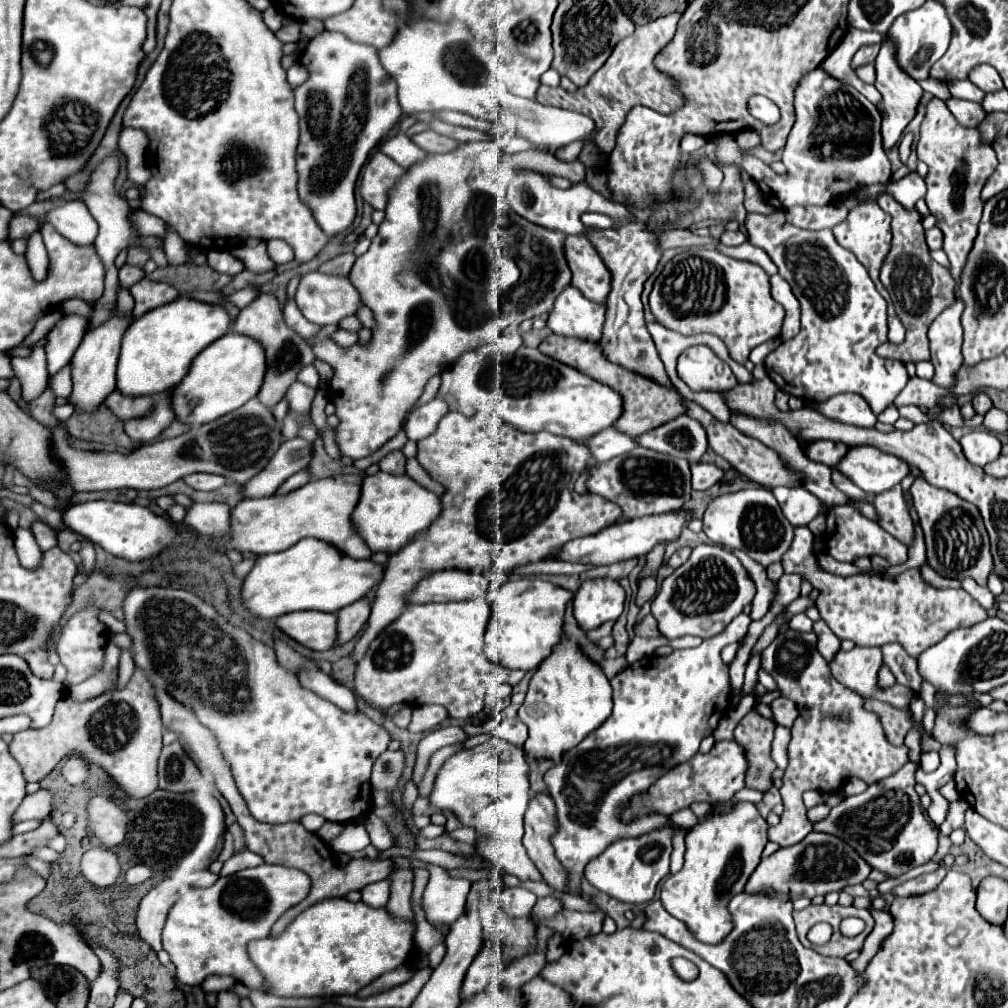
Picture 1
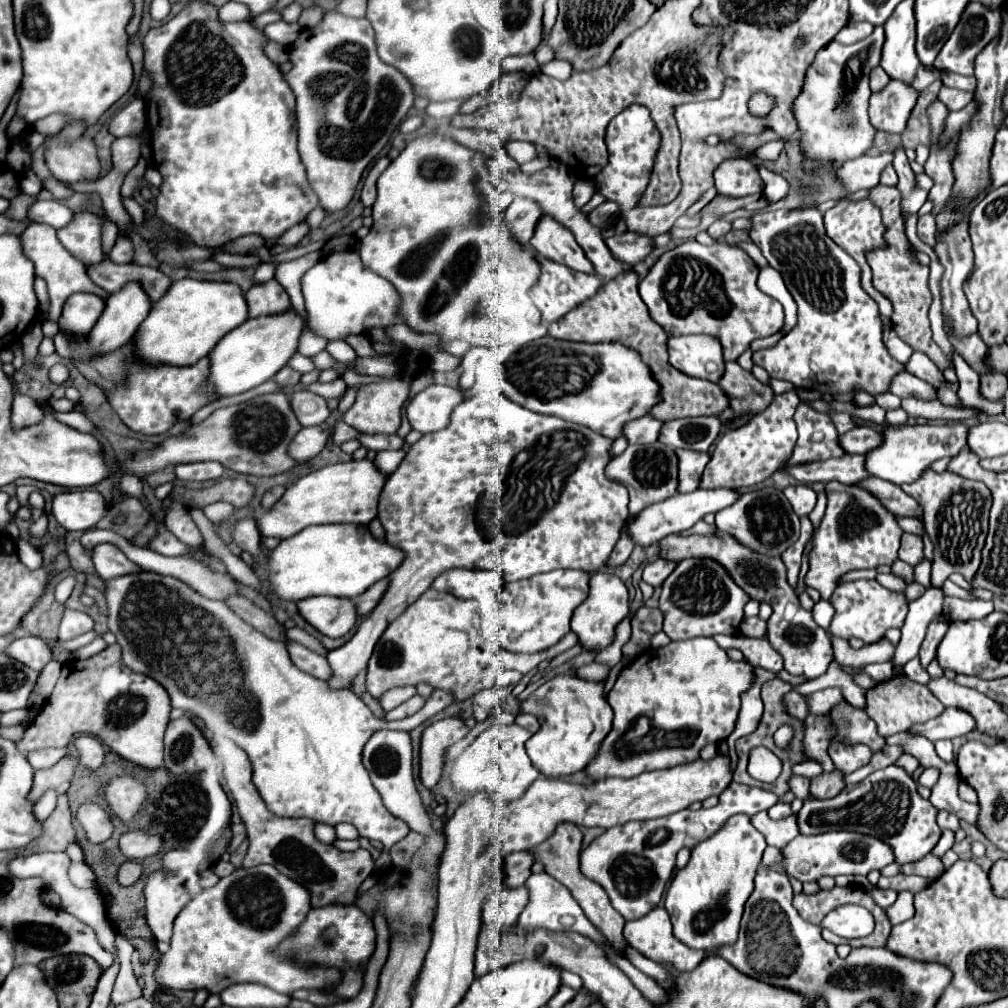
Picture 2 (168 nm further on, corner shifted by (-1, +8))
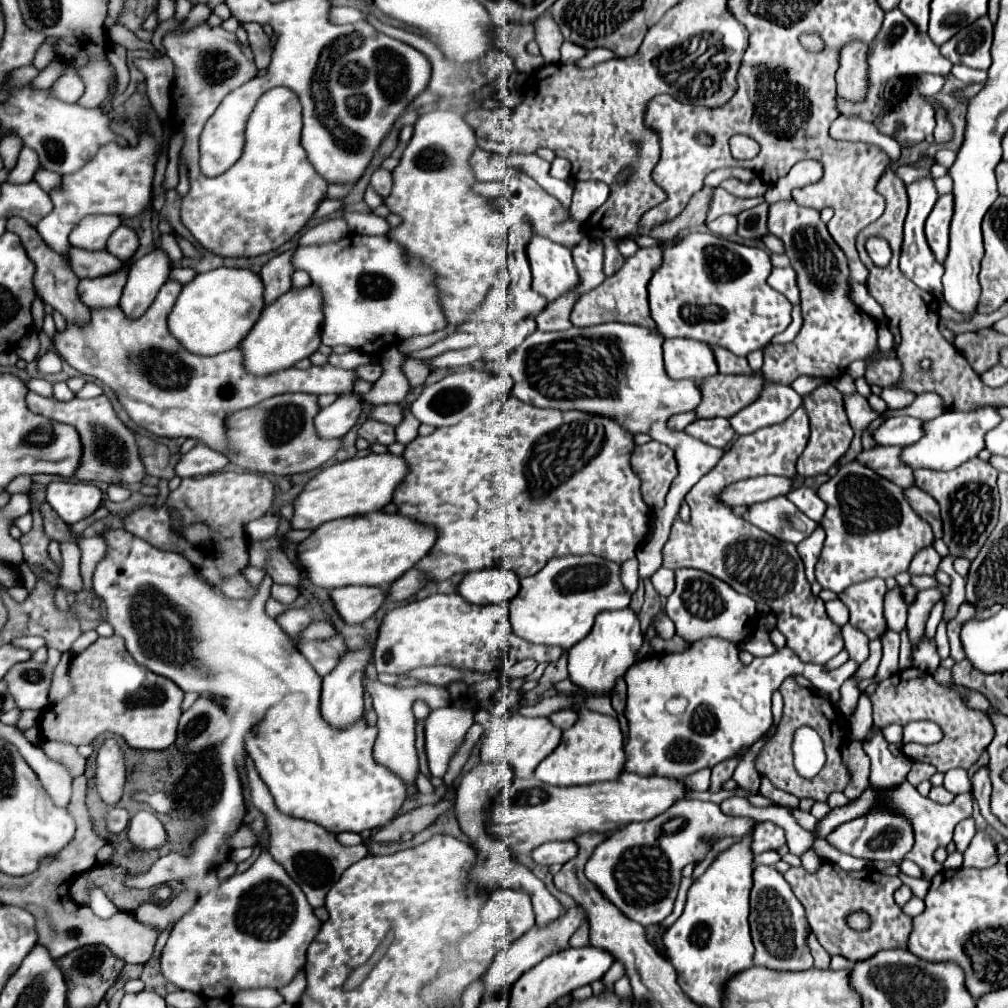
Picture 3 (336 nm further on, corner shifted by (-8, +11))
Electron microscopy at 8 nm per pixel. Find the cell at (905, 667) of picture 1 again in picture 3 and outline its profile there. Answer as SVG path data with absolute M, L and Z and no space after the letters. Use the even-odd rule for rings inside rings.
M901 588L889 590L885 596L885 622L887 630L901 632L907 624L907 606L901 596Z

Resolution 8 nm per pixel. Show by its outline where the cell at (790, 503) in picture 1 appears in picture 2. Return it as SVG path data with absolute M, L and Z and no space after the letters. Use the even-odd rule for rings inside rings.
M790 485L784 489L784 495L788 497L796 515L800 515L800 517L810 515L816 505L816 493L808 485Z

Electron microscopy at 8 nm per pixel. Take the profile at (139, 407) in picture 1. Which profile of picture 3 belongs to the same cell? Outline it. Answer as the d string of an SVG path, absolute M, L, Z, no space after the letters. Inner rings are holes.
M13 216L7 220L7 232L13 232L21 238L21 244L27 252L27 256L35 262L35 276L33 276L33 286L37 296L41 296L41 300L45 304L51 304L55 310L59 310L67 322L71 324L85 324L89 318L89 308L79 300L79 292L77 292L77 284L79 278L75 276L75 272L71 272L69 264L65 262L63 256L59 256L57 252L51 252L51 248L47 248L47 244L43 244L43 238L35 232L33 226L29 226L25 220Z

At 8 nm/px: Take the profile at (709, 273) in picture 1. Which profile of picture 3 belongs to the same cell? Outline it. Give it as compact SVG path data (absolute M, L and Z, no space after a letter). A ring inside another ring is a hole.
M691 232L665 248L663 264L649 282L651 318L655 320L659 334L665 338L693 338L723 346L737 356L747 356L749 352L769 344L775 334L783 332L791 324L791 302L767 286L771 270L771 258L761 248L743 246L711 232Z

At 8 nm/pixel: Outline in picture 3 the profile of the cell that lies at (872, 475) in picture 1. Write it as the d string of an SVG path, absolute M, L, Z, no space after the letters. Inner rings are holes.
M979 406L967 412L945 412L931 422L925 422L925 436L903 450L903 460L913 470L955 470L963 462L975 458L985 448L985 434L1001 422L999 406Z

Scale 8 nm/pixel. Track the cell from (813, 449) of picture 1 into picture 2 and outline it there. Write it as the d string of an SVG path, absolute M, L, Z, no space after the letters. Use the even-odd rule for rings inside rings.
M856 427L840 435L840 447L844 449L844 453L850 453L850 455L854 453L864 455L870 449L878 447L880 441L882 441L882 435L868 427Z

